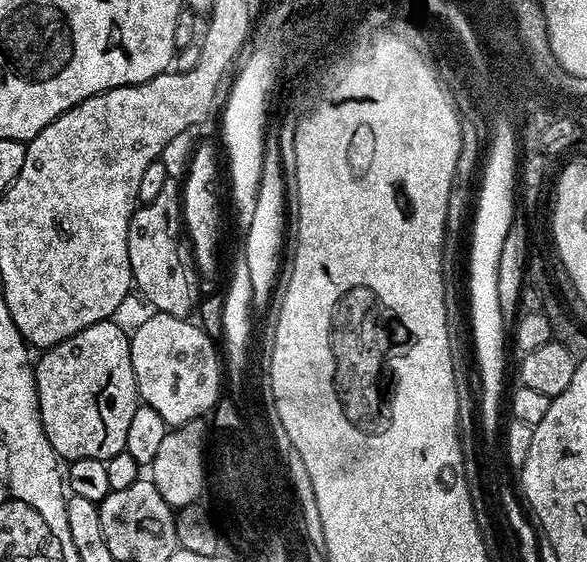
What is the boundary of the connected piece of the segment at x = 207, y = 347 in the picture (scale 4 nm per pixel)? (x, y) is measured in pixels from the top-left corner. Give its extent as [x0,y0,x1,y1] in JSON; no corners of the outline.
[131,311,221,426]

